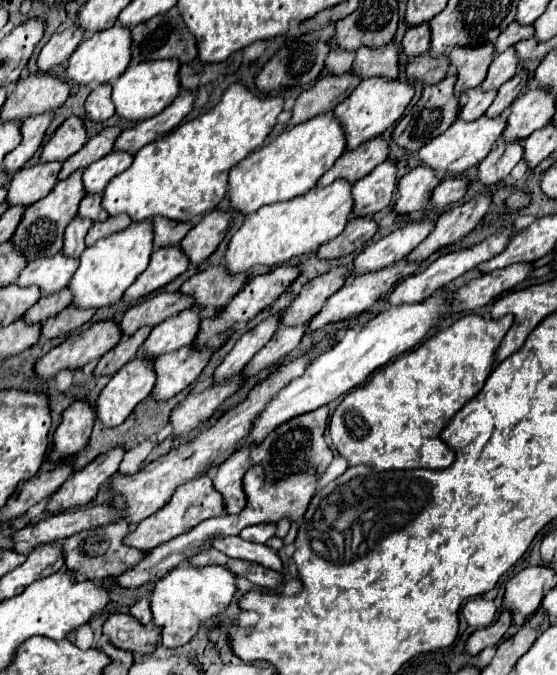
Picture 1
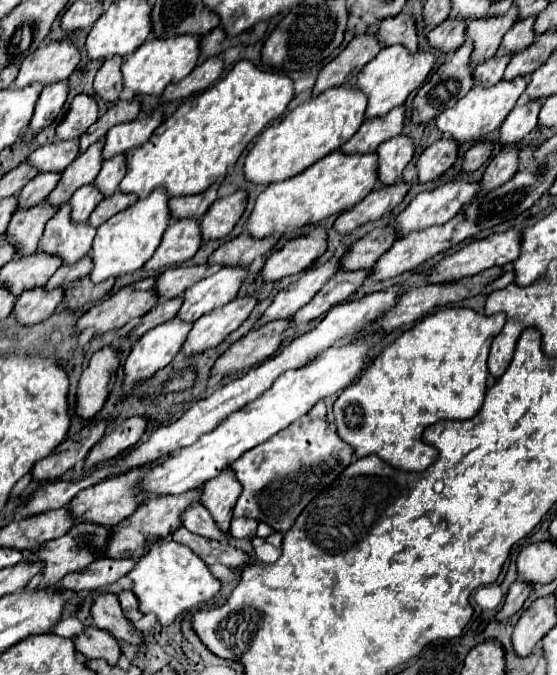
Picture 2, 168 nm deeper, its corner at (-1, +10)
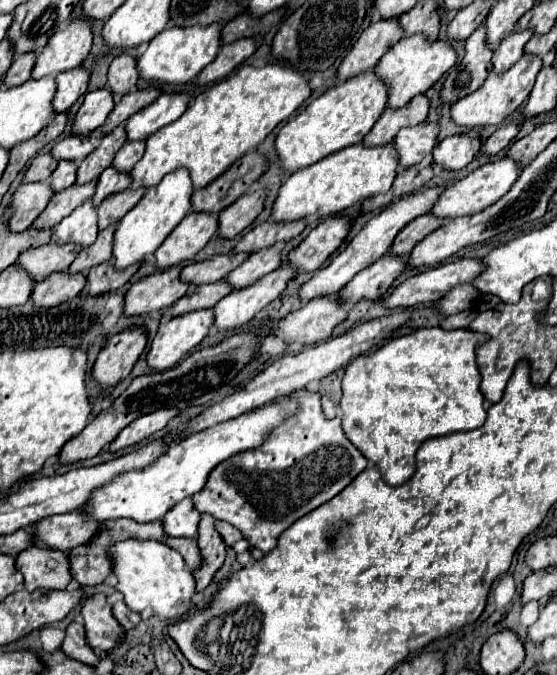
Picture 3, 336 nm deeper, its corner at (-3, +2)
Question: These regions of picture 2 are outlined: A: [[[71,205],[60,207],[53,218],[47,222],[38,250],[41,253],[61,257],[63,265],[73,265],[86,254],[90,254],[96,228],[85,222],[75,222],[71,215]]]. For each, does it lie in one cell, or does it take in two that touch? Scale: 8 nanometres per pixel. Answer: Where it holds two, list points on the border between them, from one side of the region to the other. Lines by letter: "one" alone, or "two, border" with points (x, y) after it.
A: one

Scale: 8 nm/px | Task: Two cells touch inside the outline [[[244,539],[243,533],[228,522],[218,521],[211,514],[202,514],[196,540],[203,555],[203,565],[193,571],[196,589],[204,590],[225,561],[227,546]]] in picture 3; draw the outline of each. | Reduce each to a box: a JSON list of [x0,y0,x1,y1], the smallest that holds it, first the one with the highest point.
[[193,514,227,592],[216,521,244,547]]

